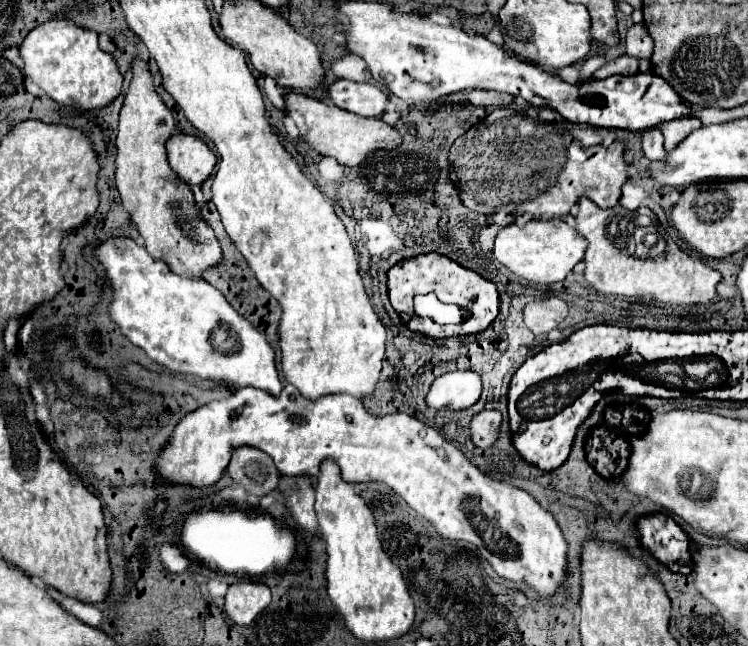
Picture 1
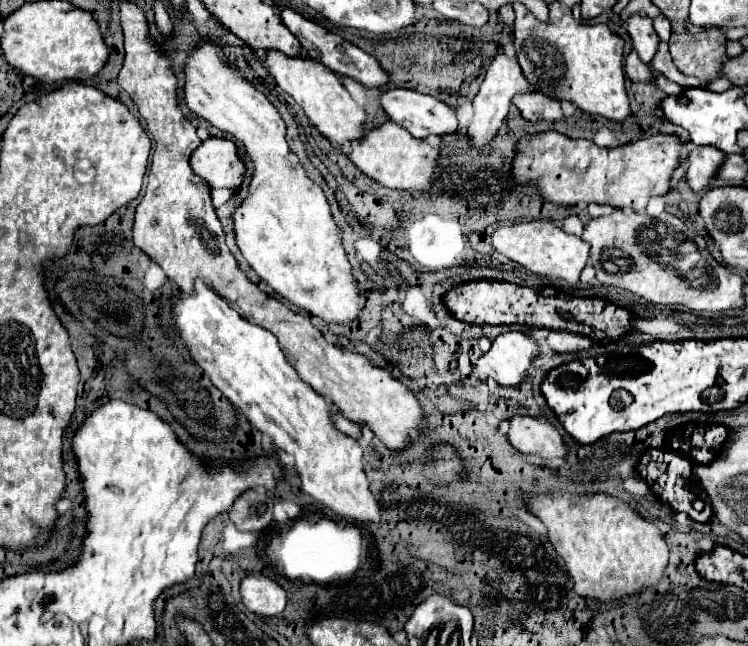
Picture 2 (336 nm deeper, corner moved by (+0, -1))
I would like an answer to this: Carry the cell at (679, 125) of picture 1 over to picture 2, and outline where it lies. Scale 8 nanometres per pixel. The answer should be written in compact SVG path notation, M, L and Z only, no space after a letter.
M698 147L688 155L690 167L686 171L686 179L694 193L700 193L710 185L710 181L714 181L718 167L722 167L722 159L726 157L716 147Z

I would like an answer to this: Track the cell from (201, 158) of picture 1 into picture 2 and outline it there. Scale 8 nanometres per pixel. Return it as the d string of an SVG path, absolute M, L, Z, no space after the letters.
M210 137L192 155L192 169L210 187L240 187L246 165L238 157L238 147L230 139Z

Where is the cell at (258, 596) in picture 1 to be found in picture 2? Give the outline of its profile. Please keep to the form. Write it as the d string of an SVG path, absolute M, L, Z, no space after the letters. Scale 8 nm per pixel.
M262 573L246 575L240 583L242 603L260 617L280 615L286 605L284 589L270 577Z

